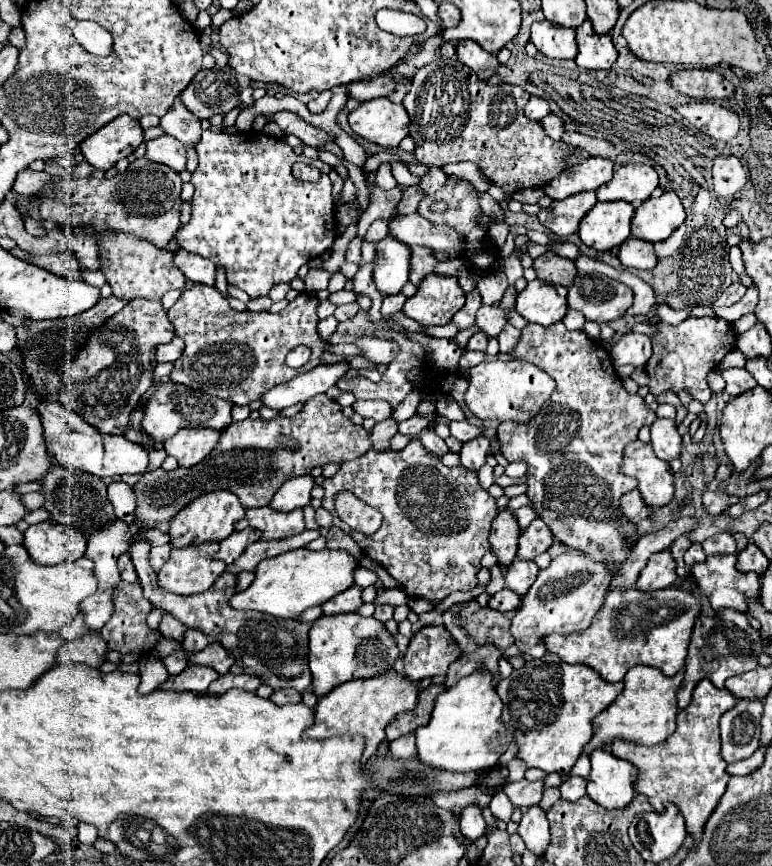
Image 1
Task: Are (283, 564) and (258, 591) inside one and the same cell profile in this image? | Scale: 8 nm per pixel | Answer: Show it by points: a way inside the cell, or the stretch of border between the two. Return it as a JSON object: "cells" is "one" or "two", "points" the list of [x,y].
{"cells":"one","points":[[267,578]]}

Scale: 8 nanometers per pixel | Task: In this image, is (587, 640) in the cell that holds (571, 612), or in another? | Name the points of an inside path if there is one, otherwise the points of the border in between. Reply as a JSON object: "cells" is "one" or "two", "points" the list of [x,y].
{"cells":"two","points":[[547,653],[542,639],[550,633],[569,635],[570,633],[582,632],[588,629],[593,618],[604,606],[607,592],[610,590]]}

